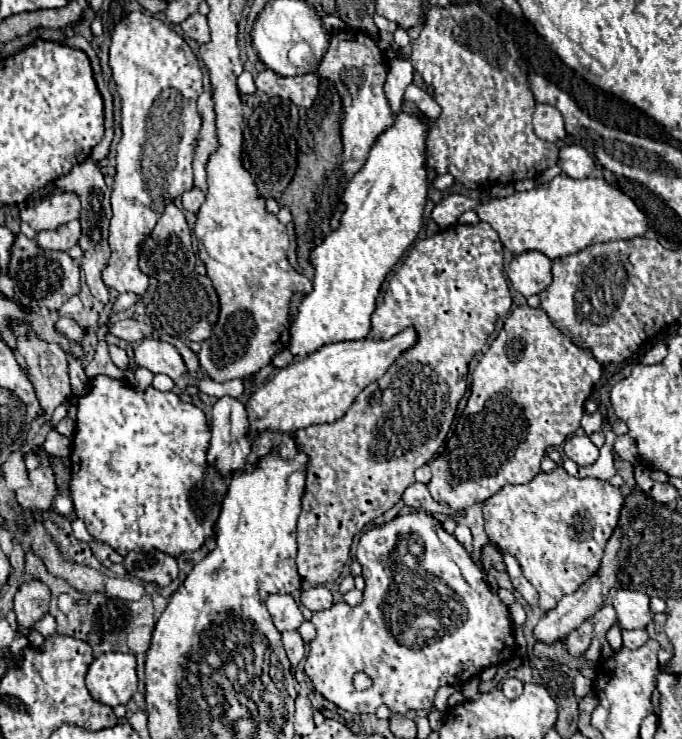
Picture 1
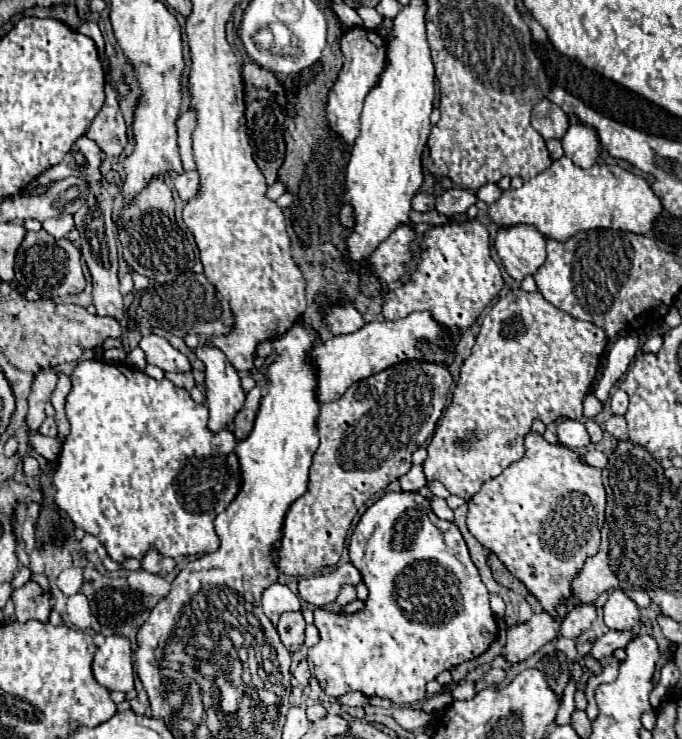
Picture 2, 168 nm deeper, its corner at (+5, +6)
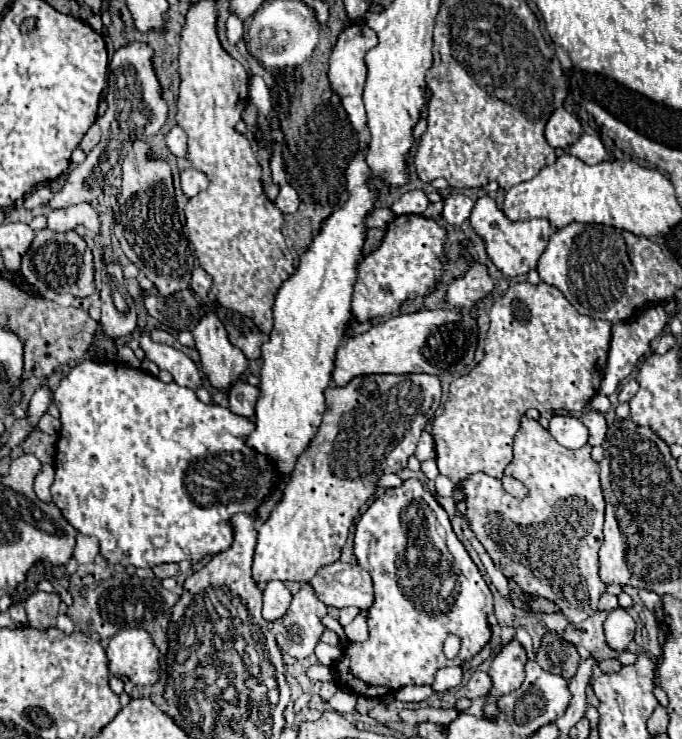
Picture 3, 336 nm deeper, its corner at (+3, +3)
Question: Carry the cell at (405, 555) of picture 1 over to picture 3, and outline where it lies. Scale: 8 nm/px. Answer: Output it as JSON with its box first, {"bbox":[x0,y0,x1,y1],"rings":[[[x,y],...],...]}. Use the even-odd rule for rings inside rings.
{"bbox":[337,479,493,699],"rings":[[[409,479],[401,487],[385,489],[385,493],[373,501],[373,505],[361,515],[357,523],[353,553],[357,563],[373,577],[375,601],[367,611],[369,639],[365,643],[343,643],[339,665],[345,665],[351,677],[337,679],[345,689],[351,689],[363,697],[381,699],[387,693],[399,691],[407,685],[433,685],[437,669],[459,667],[471,661],[491,639],[487,615],[493,611],[493,595],[477,567],[467,569],[465,573],[459,571],[453,555],[445,545],[445,529],[435,519],[435,513],[425,503],[425,497],[431,497],[431,493],[419,481]],[[447,633],[461,637],[461,651],[455,659],[447,659],[443,655],[443,641]]]}

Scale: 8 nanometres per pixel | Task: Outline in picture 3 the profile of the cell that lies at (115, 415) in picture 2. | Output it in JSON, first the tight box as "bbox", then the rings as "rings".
{"bbox":[51,361,279,567],"rings":[[[81,361],[77,363],[71,373],[59,383],[59,387],[53,393],[53,403],[61,411],[61,431],[57,441],[57,453],[55,453],[55,481],[51,485],[51,497],[53,503],[61,509],[63,517],[83,535],[91,535],[99,539],[101,555],[111,565],[133,565],[133,567],[153,567],[161,563],[179,563],[183,559],[187,561],[199,561],[205,555],[217,555],[233,543],[233,531],[229,525],[231,515],[243,511],[243,513],[255,513],[259,503],[269,495],[273,489],[273,483],[279,481],[277,473],[273,473],[273,465],[267,459],[263,465],[263,455],[259,455],[253,449],[247,449],[245,439],[253,431],[253,421],[239,417],[231,413],[225,407],[219,405],[205,405],[201,403],[191,389],[179,387],[177,383],[163,383],[153,375],[143,373],[141,369],[117,365],[117,363],[95,363],[95,361]]]}

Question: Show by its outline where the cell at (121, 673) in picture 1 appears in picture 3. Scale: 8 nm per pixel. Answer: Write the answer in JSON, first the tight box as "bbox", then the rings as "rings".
{"bbox":[107,629,159,685],"rings":[[[123,629],[109,639],[107,665],[113,677],[133,685],[151,685],[159,679],[159,651],[143,629]]]}

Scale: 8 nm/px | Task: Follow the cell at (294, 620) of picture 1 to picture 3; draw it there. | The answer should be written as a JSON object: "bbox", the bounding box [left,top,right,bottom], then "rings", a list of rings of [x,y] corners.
{"bbox":[263,581,291,621],"rings":[[[269,581],[263,591],[263,617],[267,621],[275,621],[285,615],[291,605],[291,593],[281,581]]]}

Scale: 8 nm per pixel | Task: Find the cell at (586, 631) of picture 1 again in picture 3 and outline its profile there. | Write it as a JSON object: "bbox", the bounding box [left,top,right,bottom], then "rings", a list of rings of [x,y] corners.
{"bbox":[463,417,605,623],"rings":[[[523,417],[523,419],[521,419],[521,429],[519,429],[517,435],[515,435],[513,455],[515,455],[515,457],[513,457],[513,461],[507,465],[505,475],[519,479],[519,481],[527,487],[527,491],[529,491],[527,497],[523,497],[523,499],[513,497],[513,495],[509,495],[509,493],[501,487],[501,481],[499,481],[499,479],[489,477],[489,475],[485,475],[485,473],[475,473],[475,475],[471,475],[471,477],[463,483],[465,503],[467,503],[467,513],[465,513],[465,515],[467,515],[467,519],[469,519],[469,525],[471,525],[473,533],[475,533],[475,537],[483,543],[483,547],[485,547],[487,553],[491,555],[493,563],[503,571],[505,577],[513,577],[513,579],[517,581],[517,585],[519,585],[525,593],[533,593],[533,595],[539,595],[539,597],[545,597],[545,599],[553,601],[553,603],[561,609],[561,613],[565,615],[565,619],[567,619],[569,623],[581,623],[581,621],[585,621],[587,617],[591,617],[591,615],[597,611],[597,603],[599,603],[601,595],[605,593],[605,585],[601,583],[601,579],[599,579],[599,575],[597,575],[597,569],[599,569],[599,567],[597,567],[597,565],[599,565],[599,561],[597,561],[597,551],[599,551],[599,547],[601,547],[601,543],[603,543],[603,511],[605,511],[605,501],[603,501],[601,485],[599,485],[599,463],[591,459],[591,445],[583,445],[583,447],[577,449],[577,451],[565,449],[565,447],[561,447],[561,445],[551,437],[549,431],[545,431],[537,421],[533,421],[533,419],[529,419],[529,417]]]}

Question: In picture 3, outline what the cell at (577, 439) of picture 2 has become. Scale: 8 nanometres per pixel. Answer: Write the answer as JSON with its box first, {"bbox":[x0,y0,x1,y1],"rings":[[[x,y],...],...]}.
{"bbox":[549,415,587,449],"rings":[[[553,415],[553,419],[549,421],[549,433],[559,445],[567,449],[581,449],[587,443],[585,425],[571,415]]]}

